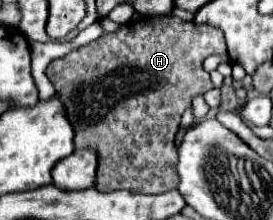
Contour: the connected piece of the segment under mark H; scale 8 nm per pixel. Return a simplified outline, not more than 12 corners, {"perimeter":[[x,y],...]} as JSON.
{"perimeter":[[151,16],[49,62],[97,190],[177,188],[219,28]]}

